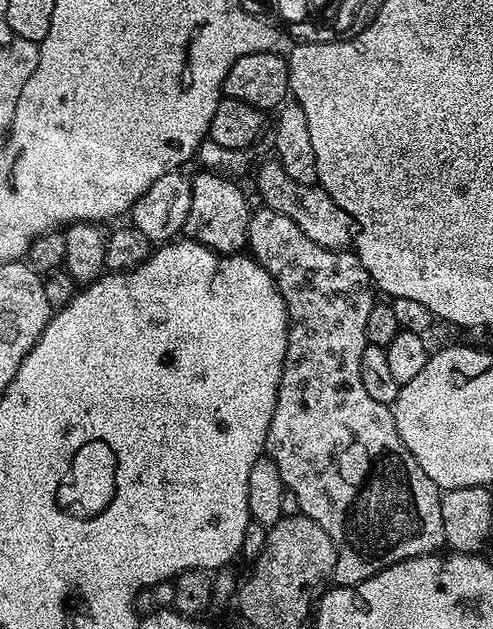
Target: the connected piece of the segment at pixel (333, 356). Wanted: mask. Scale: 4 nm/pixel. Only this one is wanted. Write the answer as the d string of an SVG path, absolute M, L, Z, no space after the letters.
M267 207L253 212L248 219L248 244L247 252L257 263L267 271L274 279L278 291L288 308L288 346L286 347L286 359L282 367L282 375L278 383L278 395L274 403L274 415L270 419L268 434L264 440L266 456L278 467L278 475L282 475L282 483L285 490L296 500L296 505L303 516L314 519L336 548L336 566L332 572L332 581L336 585L357 585L366 579L370 579L375 573L381 573L386 567L394 563L402 563L406 559L426 557L435 554L445 548L444 532L442 531L442 496L441 489L436 486L434 479L418 467L418 459L406 451L406 443L398 435L398 427L394 423L394 415L389 406L378 403L378 399L370 399L366 386L362 384L362 351L368 346L366 337L366 321L374 304L374 286L366 267L357 259L355 252L348 249L327 249L318 247L314 239L305 236L302 227L286 215Z

